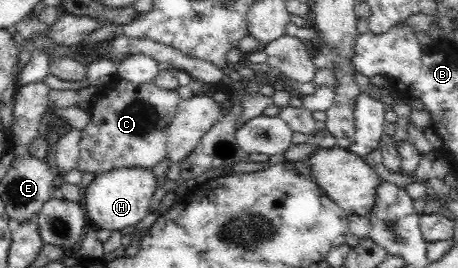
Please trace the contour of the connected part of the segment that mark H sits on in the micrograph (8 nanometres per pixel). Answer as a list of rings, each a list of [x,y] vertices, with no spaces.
[[[116,167],[112,171],[98,174],[84,190],[82,205],[88,220],[91,224],[96,223],[111,231],[132,230],[148,214],[157,183],[153,167]]]

